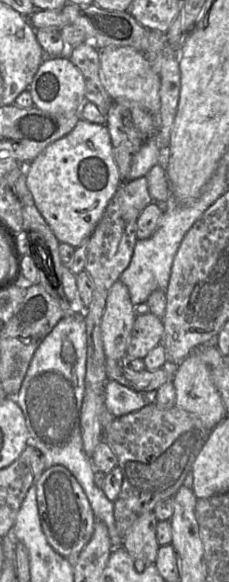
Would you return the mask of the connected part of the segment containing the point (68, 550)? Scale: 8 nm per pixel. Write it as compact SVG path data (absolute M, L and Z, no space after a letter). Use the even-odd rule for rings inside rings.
M61 465L45 469L34 486L41 527L47 542L59 555L75 560L92 538L96 522L86 494L71 472Z

